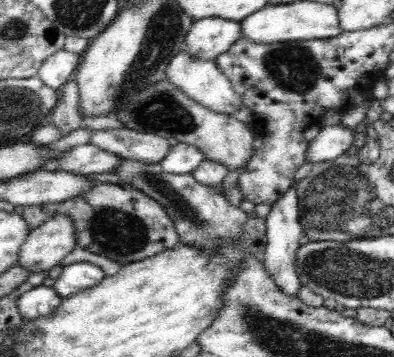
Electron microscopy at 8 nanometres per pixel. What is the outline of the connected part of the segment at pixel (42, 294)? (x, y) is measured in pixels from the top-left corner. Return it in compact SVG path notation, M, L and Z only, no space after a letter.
M41 284L23 294L18 300L18 306L23 318L37 320L56 312L62 300L53 287Z

